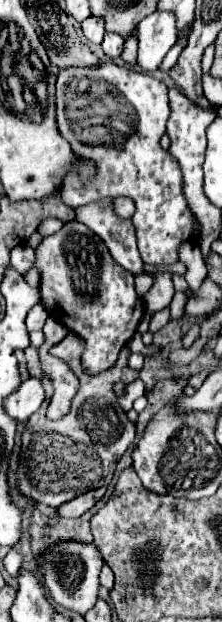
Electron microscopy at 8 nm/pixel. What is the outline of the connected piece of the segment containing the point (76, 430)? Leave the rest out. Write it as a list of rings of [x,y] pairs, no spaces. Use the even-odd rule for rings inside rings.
[[[68,334],[60,344],[50,348],[50,354],[70,364],[74,374],[80,378],[80,390],[72,400],[72,410],[62,420],[46,418],[46,404],[30,416],[22,434],[22,452],[18,468],[18,490],[44,506],[62,506],[78,494],[108,486],[116,462],[130,448],[136,434],[136,424],[128,420],[124,410],[118,406],[112,386],[116,382],[132,382],[138,372],[128,368],[128,348],[120,352],[118,362],[102,374],[90,376],[82,370],[82,338]]]

